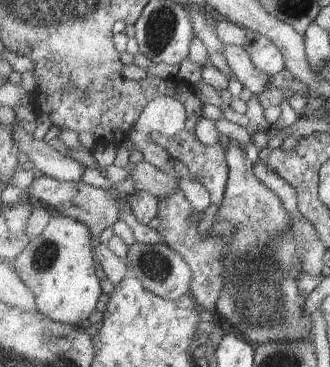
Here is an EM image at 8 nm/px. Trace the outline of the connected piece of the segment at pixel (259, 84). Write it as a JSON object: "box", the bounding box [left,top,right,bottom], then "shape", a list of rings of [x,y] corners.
{"box":[224,45,273,95],"shape":[[[230,45],[226,46],[224,57],[228,61],[233,75],[248,88],[253,95],[260,95],[266,89],[273,89],[273,76],[260,71],[246,48]]]}

